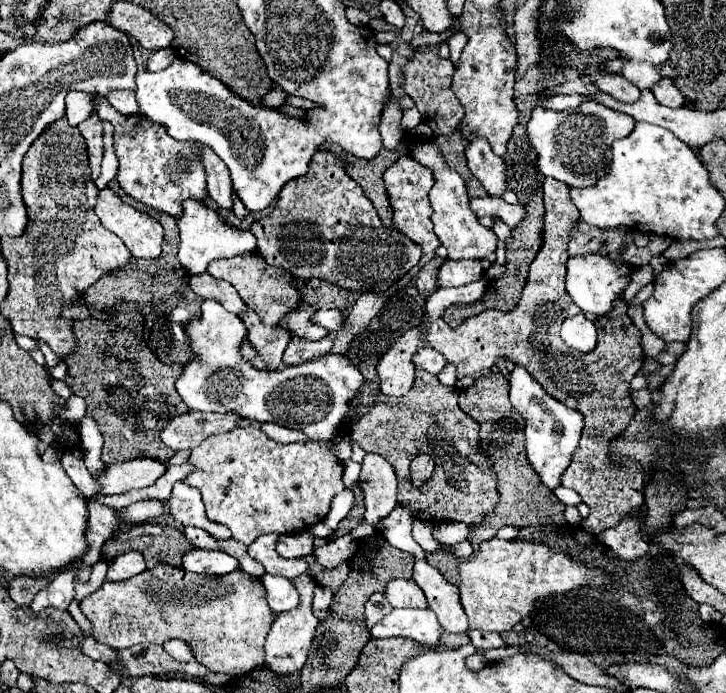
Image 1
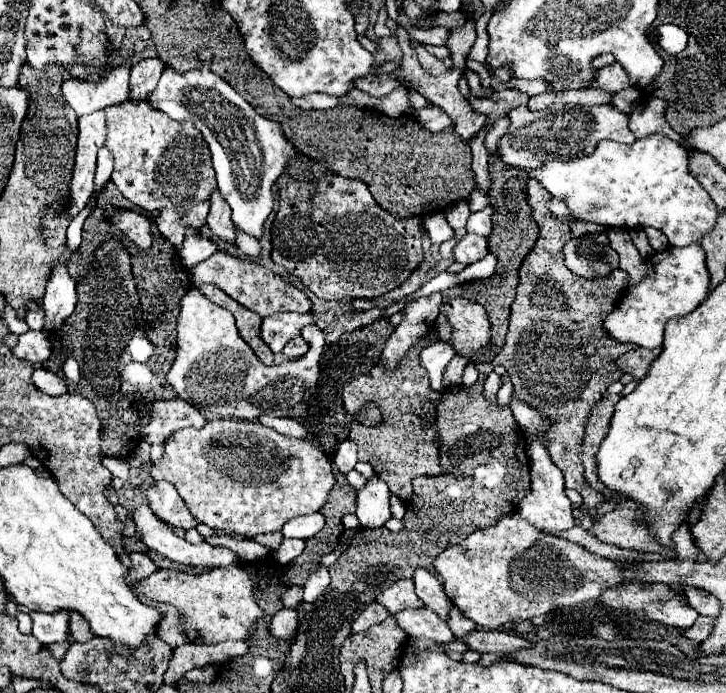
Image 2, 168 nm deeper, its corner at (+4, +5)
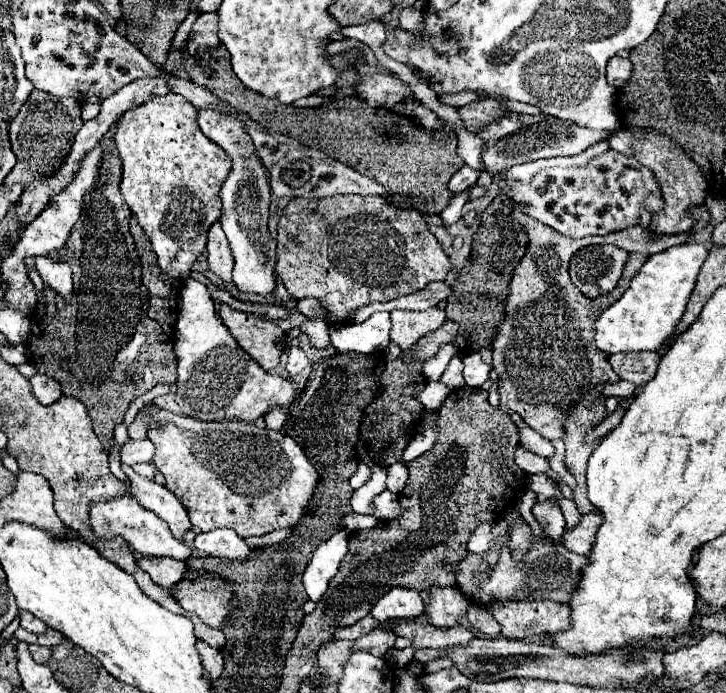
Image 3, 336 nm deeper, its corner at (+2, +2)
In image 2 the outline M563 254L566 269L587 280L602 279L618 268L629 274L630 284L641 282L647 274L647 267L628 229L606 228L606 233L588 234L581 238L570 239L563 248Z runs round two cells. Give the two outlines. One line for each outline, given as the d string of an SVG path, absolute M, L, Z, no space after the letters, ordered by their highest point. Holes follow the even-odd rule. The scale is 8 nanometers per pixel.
M606 228L606 234L611 248L617 253L619 269L629 274L630 284L641 282L647 274L647 267L630 236L629 230Z
M606 233L570 239L563 248L566 269L587 280L602 279L619 268Z

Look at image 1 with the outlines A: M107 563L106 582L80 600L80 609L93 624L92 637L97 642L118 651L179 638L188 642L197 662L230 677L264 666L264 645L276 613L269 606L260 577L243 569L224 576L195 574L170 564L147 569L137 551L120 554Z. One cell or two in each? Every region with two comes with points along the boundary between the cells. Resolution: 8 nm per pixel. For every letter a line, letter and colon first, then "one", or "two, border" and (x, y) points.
A: two, border (146, 569), (126, 579), (106, 581)

